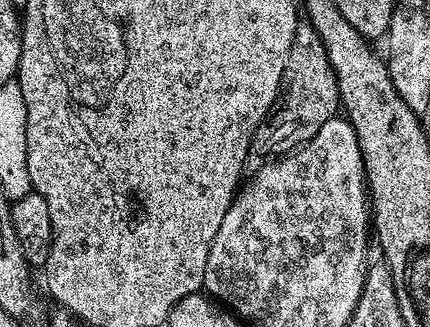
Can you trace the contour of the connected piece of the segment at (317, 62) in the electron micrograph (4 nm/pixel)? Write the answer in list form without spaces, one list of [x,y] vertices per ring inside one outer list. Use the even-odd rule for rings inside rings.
[[[314,34],[303,35],[296,35],[289,58],[285,62],[283,81],[275,107],[253,134],[249,160],[252,169],[258,170],[265,162],[302,148],[313,138],[313,134],[317,134],[317,130],[321,130],[321,126],[325,126],[325,122],[336,119],[340,111],[339,82],[329,60],[325,42]]]

